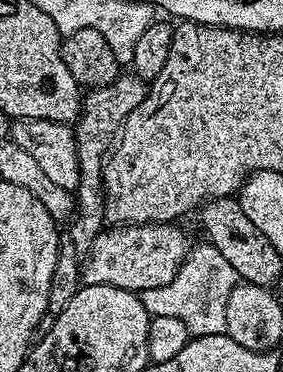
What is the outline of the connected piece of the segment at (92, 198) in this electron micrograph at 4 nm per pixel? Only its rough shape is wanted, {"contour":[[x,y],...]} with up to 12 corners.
{"contour":[[120,73],[86,91],[74,123],[73,248],[105,228],[103,168],[148,83]]}

